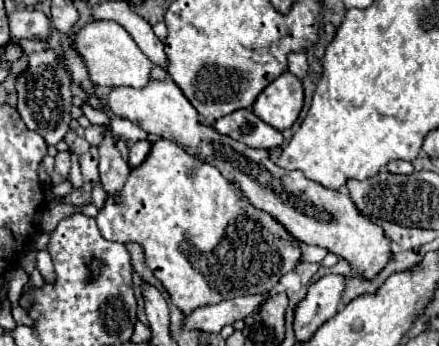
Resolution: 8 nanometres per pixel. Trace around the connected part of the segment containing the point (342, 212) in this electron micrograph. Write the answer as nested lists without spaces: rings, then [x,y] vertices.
[[[149,80],[149,84],[141,90],[113,88],[105,98],[105,104],[115,116],[127,118],[145,132],[167,138],[181,146],[187,154],[213,164],[229,182],[239,186],[239,190],[257,210],[263,210],[279,220],[279,224],[299,242],[327,248],[335,256],[343,258],[355,276],[373,280],[393,260],[393,242],[379,224],[373,224],[357,210],[347,188],[327,190],[315,182],[309,182],[299,170],[289,172],[275,166],[267,150],[249,148],[247,144],[221,136],[213,128],[203,126],[199,122],[201,116],[173,80]]]

